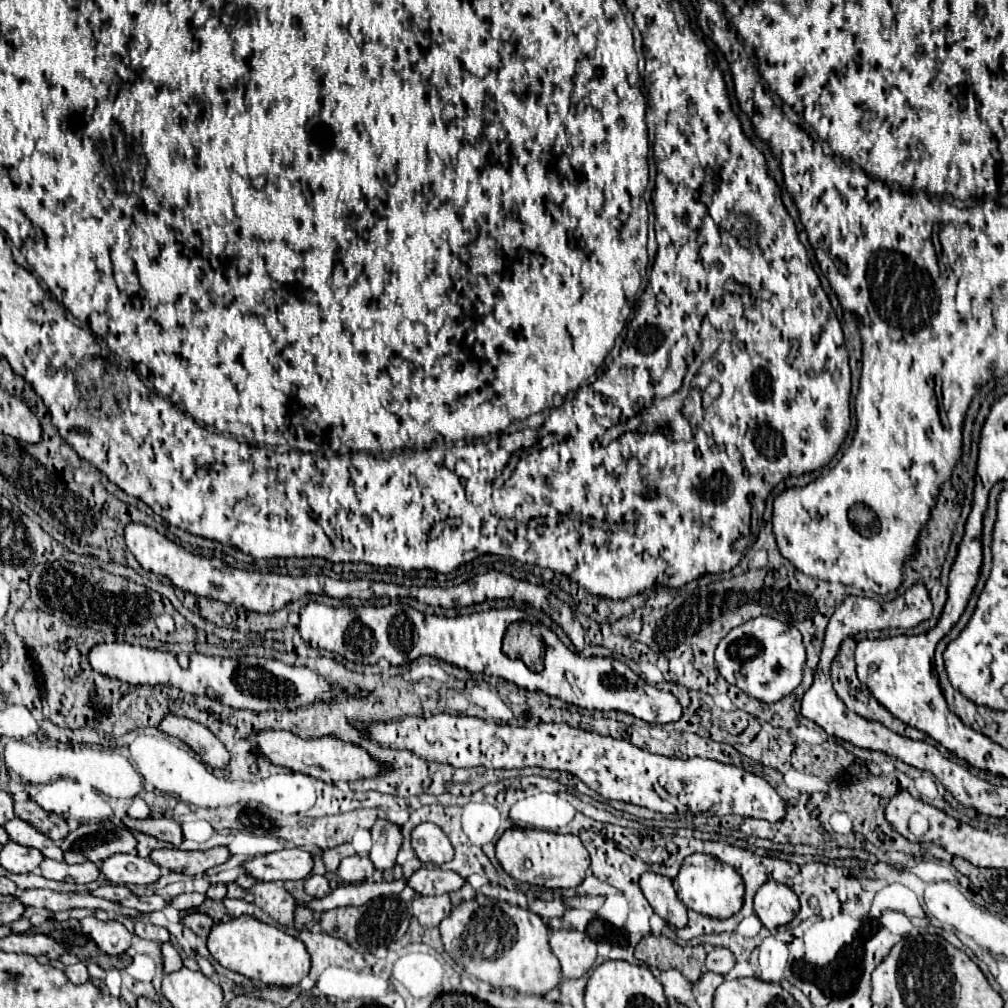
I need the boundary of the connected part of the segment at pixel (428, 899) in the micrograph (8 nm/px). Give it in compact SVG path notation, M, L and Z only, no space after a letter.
M449 894L441 896L417 896L411 902L411 914L423 926L439 926L439 922L451 912Z

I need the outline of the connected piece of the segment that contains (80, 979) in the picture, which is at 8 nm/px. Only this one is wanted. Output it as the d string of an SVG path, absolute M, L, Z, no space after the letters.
M79 962L75 966L67 966L65 974L67 974L67 978L73 984L85 984L85 982L89 982L89 972L87 972L87 968L85 968L83 962Z

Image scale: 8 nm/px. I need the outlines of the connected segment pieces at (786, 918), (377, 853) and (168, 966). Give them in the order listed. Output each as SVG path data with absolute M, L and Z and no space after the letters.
M765 882L755 894L755 914L765 928L773 930L777 926L789 924L799 910L799 900L793 890L785 884Z
M379 818L371 828L371 836L373 836L373 848L369 852L369 858L375 864L375 868L379 870L393 868L395 856L403 842L401 828L389 820Z
M167 942L161 946L161 952L163 952L163 964L165 964L165 972L175 972L179 968L183 968L183 960L179 956L179 952Z

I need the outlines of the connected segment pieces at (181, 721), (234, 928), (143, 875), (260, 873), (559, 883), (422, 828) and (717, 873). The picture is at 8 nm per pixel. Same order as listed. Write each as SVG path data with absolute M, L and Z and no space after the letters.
M167 714L161 720L159 730L183 740L211 768L225 768L229 762L229 752L225 750L225 746L205 726L189 718Z
M253 916L229 918L227 922L213 924L207 936L207 948L223 968L229 968L251 980L261 980L265 984L279 984L279 986L299 984L301 978L307 976L311 968L309 954L301 940Z
M115 854L99 866L111 884L151 884L159 880L161 868L137 854Z
M285 848L279 852L263 854L243 864L247 876L257 882L277 882L277 880L303 880L311 874L313 858L301 848Z
M509 828L497 840L497 860L515 880L545 888L575 888L583 882L589 868L589 852L577 836L553 834L547 830Z
M425 822L425 824L415 826L411 832L411 846L417 858L425 864L441 866L453 860L453 846L437 824Z
M691 854L681 864L677 876L679 900L699 914L713 918L729 918L743 906L743 892L745 888L741 874L731 864L725 864L719 858L713 858L709 854Z

